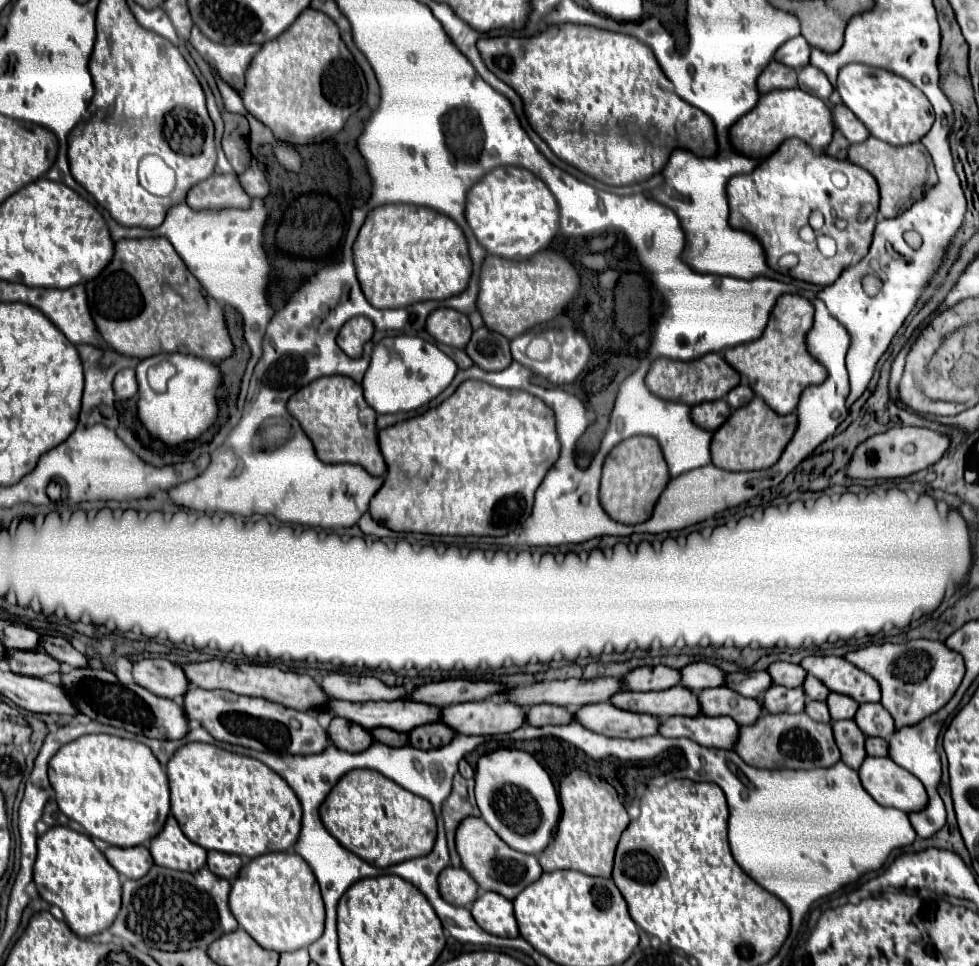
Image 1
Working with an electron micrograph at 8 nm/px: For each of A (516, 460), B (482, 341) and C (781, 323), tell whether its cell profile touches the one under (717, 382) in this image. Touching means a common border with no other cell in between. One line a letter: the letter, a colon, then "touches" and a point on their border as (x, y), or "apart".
A: apart
B: apart
C: touches (732, 367)

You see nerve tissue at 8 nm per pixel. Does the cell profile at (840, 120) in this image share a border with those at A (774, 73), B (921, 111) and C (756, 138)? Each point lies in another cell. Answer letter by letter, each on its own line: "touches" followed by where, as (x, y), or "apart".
A: apart
B: touches (856, 117)
C: touches (831, 117)

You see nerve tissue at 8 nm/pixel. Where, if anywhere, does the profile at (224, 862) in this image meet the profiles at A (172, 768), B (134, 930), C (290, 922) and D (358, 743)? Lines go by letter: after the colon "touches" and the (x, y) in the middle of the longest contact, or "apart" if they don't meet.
A: touches (224, 851)
B: touches (216, 874)
C: touches (237, 873)
D: apart

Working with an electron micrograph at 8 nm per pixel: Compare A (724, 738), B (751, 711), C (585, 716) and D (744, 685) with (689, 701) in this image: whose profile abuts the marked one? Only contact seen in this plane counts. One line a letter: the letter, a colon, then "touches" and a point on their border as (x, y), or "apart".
A: touches (679, 715)
B: touches (698, 703)
C: touches (631, 711)
D: apart

